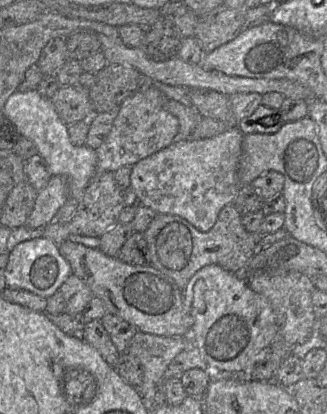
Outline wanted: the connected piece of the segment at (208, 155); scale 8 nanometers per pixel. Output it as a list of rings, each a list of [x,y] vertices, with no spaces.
[[[231,127],[227,131],[218,134],[216,136],[204,139],[187,139],[179,140],[173,142],[166,148],[163,148],[156,153],[144,158],[143,160],[137,162],[132,166],[130,175],[130,187],[134,190],[136,196],[138,197],[138,202],[141,206],[148,207],[156,212],[156,214],[171,214],[179,216],[189,223],[191,223],[195,228],[201,232],[208,232],[215,225],[220,211],[228,204],[234,204],[234,200],[237,197],[239,189],[241,188],[240,178],[239,178],[239,162],[242,154],[242,143],[244,139],[244,134],[237,128]]]

